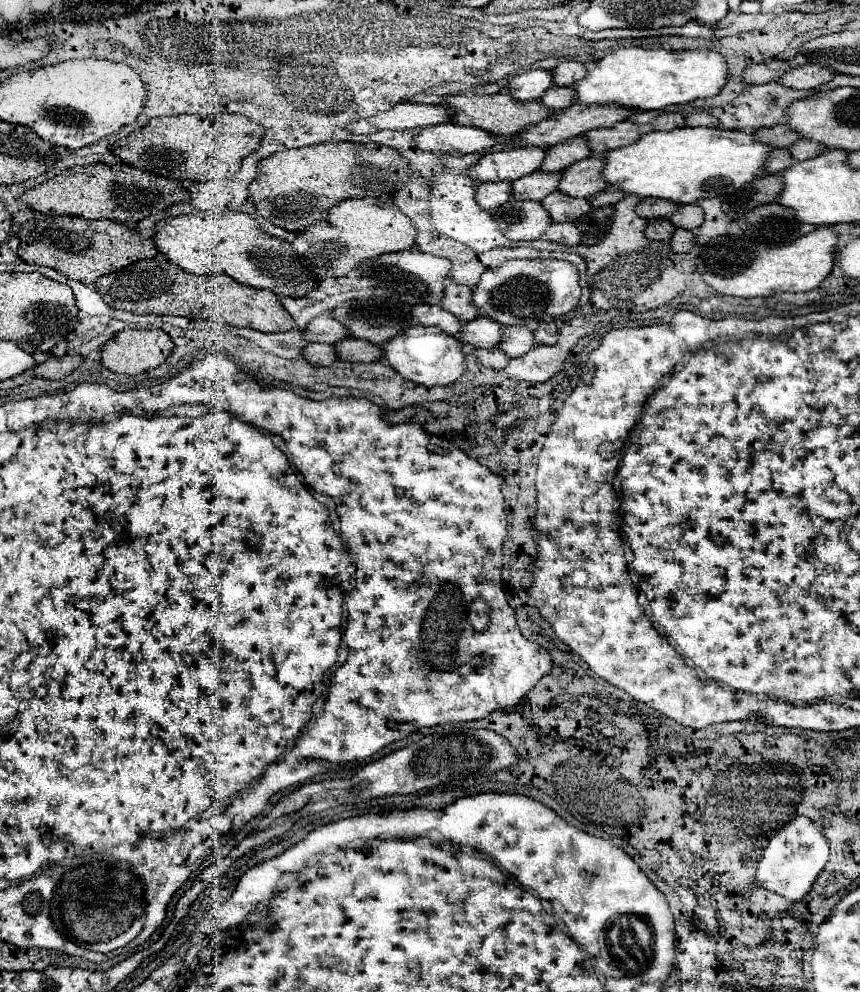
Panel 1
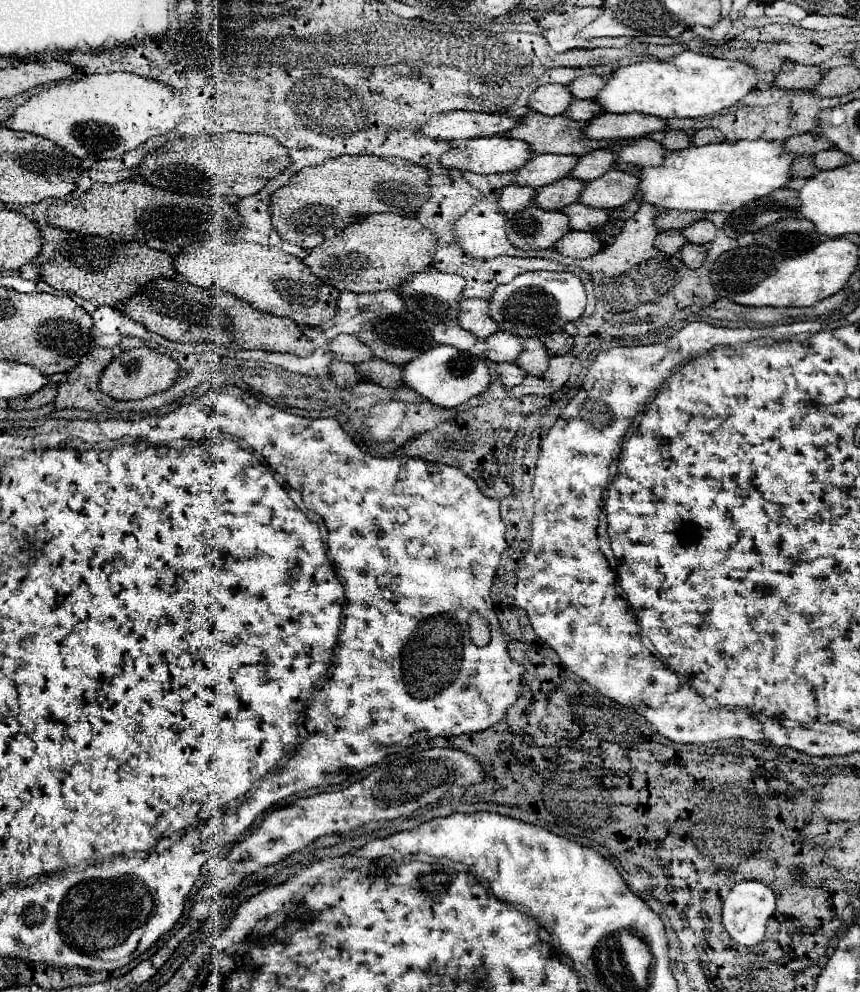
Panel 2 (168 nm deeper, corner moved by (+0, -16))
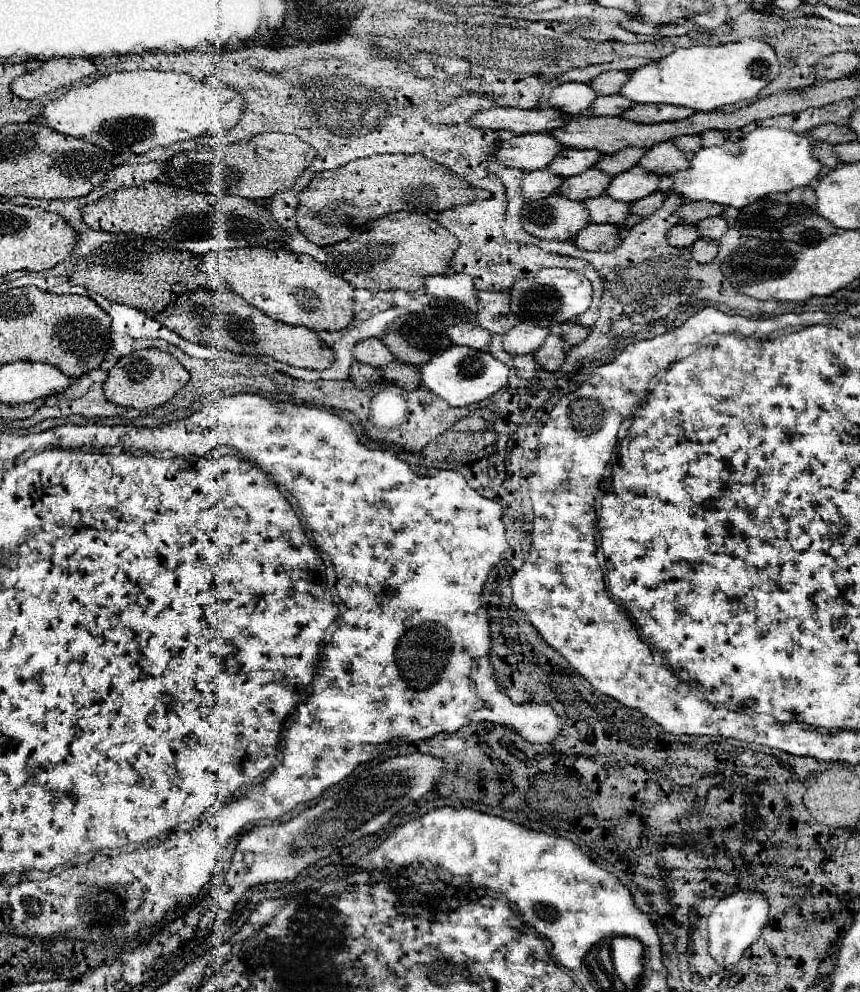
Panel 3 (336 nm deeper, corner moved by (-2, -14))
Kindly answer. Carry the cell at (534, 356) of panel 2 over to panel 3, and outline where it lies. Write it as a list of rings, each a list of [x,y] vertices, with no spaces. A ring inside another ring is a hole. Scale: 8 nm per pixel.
[[[550,334],[546,338],[546,342],[534,352],[534,358],[536,358],[536,362],[538,362],[538,366],[542,370],[556,372],[562,366],[564,358],[566,358],[566,344],[564,344],[564,340],[560,340],[558,336]]]

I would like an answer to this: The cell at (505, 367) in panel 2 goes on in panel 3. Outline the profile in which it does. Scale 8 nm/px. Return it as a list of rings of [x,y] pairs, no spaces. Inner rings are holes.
[[[526,354],[526,356],[514,356],[514,372],[516,372],[520,378],[532,380],[534,374],[536,374],[536,362],[534,362],[532,354]]]

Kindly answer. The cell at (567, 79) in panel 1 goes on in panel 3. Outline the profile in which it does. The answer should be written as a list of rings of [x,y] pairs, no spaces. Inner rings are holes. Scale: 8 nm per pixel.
[[[602,72],[600,76],[596,76],[590,82],[590,88],[598,94],[598,96],[606,96],[606,94],[618,94],[618,90],[626,84],[628,80],[628,72]]]

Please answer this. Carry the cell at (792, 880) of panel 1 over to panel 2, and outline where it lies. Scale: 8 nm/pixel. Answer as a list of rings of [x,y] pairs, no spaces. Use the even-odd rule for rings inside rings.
[[[738,882],[730,892],[728,898],[724,900],[722,906],[722,924],[724,930],[730,934],[730,938],[742,946],[756,946],[764,938],[766,922],[774,914],[776,906],[776,896],[774,892],[762,884],[762,882]]]

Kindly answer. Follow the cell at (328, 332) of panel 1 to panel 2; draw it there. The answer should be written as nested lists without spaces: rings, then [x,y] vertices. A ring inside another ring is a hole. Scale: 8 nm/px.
[[[340,334],[338,338],[334,338],[330,342],[330,350],[336,360],[352,362],[352,364],[366,362],[374,356],[372,350],[364,342],[360,342],[356,336],[348,336],[348,334]]]

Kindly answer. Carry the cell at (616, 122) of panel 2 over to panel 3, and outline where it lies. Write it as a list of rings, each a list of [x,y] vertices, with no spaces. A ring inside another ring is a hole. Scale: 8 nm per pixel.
[[[636,104],[630,110],[622,112],[620,118],[634,122],[634,124],[660,124],[660,122],[672,122],[682,120],[694,114],[690,108],[682,106],[668,106],[668,104]]]

